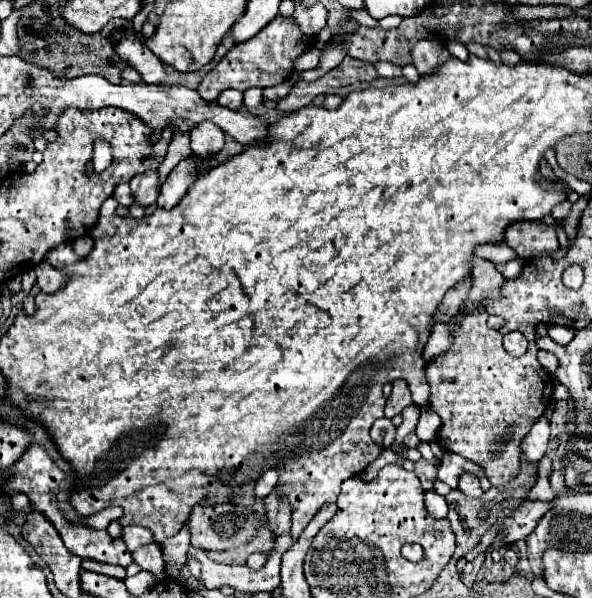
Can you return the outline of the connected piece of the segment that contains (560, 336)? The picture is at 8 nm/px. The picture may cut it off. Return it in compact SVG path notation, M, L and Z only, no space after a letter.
M550 326L548 328L548 336L556 342L556 344L568 344L574 338L574 332L570 328L564 326Z

